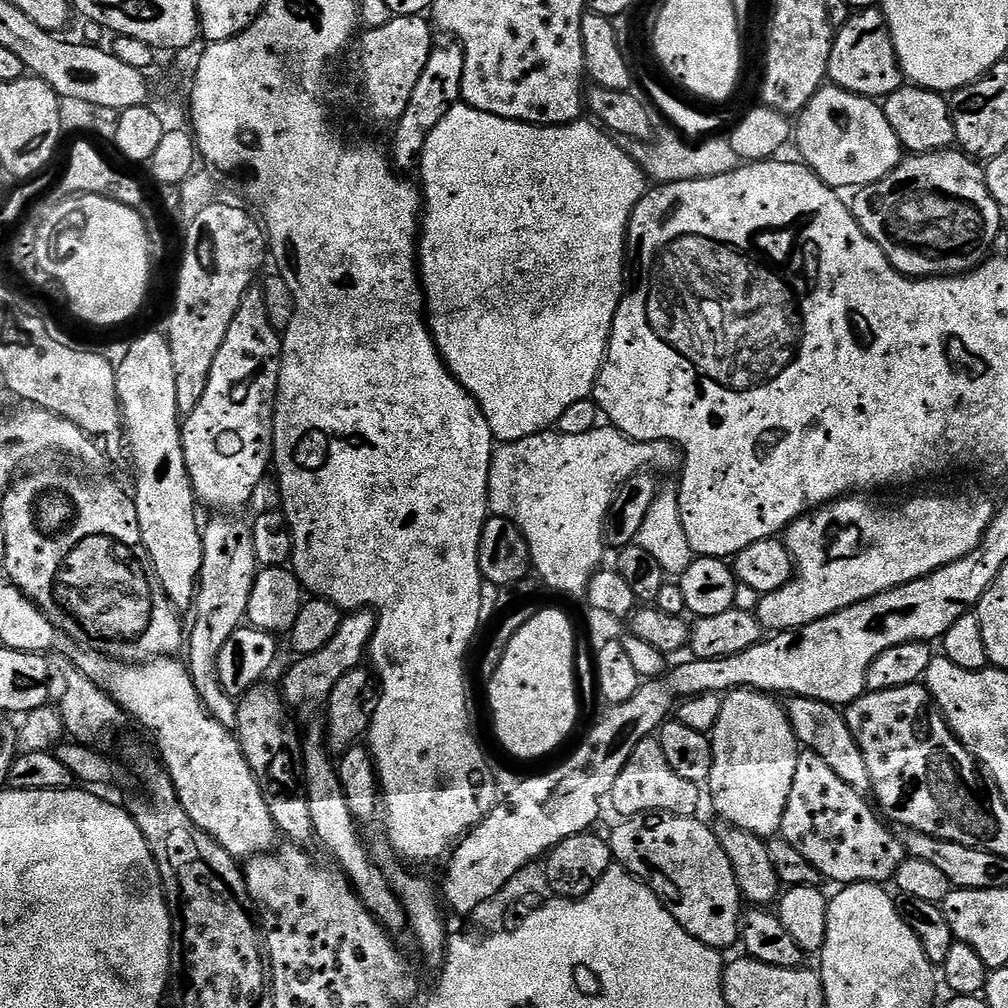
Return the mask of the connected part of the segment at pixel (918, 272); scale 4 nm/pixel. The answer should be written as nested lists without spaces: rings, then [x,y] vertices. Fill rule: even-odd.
[[[959,150],[908,154],[886,178],[859,189],[850,200],[852,216],[903,276],[943,278],[971,272],[989,259],[995,235],[1002,230],[1000,205],[990,198],[984,168]]]

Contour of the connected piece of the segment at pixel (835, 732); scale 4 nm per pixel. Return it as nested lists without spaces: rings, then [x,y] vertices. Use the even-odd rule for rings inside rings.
[[[794,696],[787,702],[789,703],[786,704],[788,721],[792,723],[797,741],[805,749],[820,756],[822,762],[826,762],[826,766],[830,766],[830,770],[834,770],[834,774],[838,774],[838,778],[842,778],[842,782],[846,782],[855,792],[871,793],[870,770],[866,766],[866,758],[856,741],[856,734],[848,725],[845,713],[839,707],[811,700],[805,696]]]

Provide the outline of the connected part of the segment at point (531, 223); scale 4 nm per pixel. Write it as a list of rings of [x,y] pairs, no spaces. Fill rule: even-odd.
[[[461,102],[448,111],[442,122],[438,122],[426,138],[419,157],[422,231],[418,236],[418,271],[424,289],[428,329],[432,332],[432,340],[444,359],[444,365],[478,402],[493,437],[505,444],[549,431],[569,406],[593,395],[596,380],[600,377],[600,367],[604,365],[604,357],[608,354],[614,314],[620,305],[620,297],[626,291],[628,221],[644,193],[649,191],[650,184],[643,168],[631,155],[627,151],[623,152],[603,127],[587,119],[551,126],[523,124],[520,120],[507,120],[489,112],[480,112]]]

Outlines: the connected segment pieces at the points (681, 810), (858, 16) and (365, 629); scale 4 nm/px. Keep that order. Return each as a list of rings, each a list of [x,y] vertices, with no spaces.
[[[648,736],[638,746],[634,746],[634,754],[622,766],[622,774],[618,774],[618,782],[614,782],[610,805],[617,812],[617,817],[641,816],[643,812],[669,812],[675,816],[695,817],[700,808],[701,785],[686,782],[686,778],[678,778],[666,762],[666,754],[662,754],[662,746],[656,736]]]
[[[879,7],[853,11],[848,21],[835,33],[827,79],[837,88],[873,98],[886,97],[905,83],[888,29],[888,19]]]
[[[352,610],[341,619],[338,626],[338,634],[309,656],[299,657],[296,665],[284,676],[284,688],[282,696],[289,705],[304,704],[307,700],[323,701],[334,690],[336,683],[344,677],[346,673],[355,668],[361,667],[363,658],[369,651],[372,643],[372,634],[376,629],[376,613],[371,610]]]

